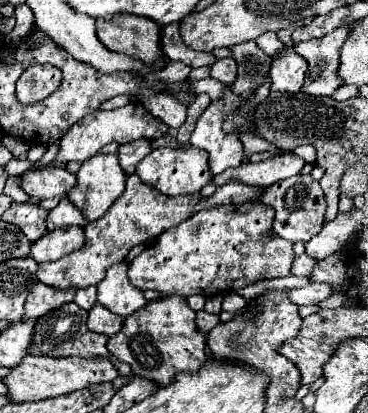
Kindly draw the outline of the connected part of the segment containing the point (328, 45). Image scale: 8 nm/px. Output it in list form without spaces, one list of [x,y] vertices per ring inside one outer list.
[[[347,25],[347,29],[335,29],[335,33],[329,33],[319,41],[295,45],[295,51],[309,63],[305,85],[301,87],[303,93],[333,95],[333,91],[343,85],[335,73],[335,67],[339,67],[339,51],[349,35],[349,29],[351,27]]]

